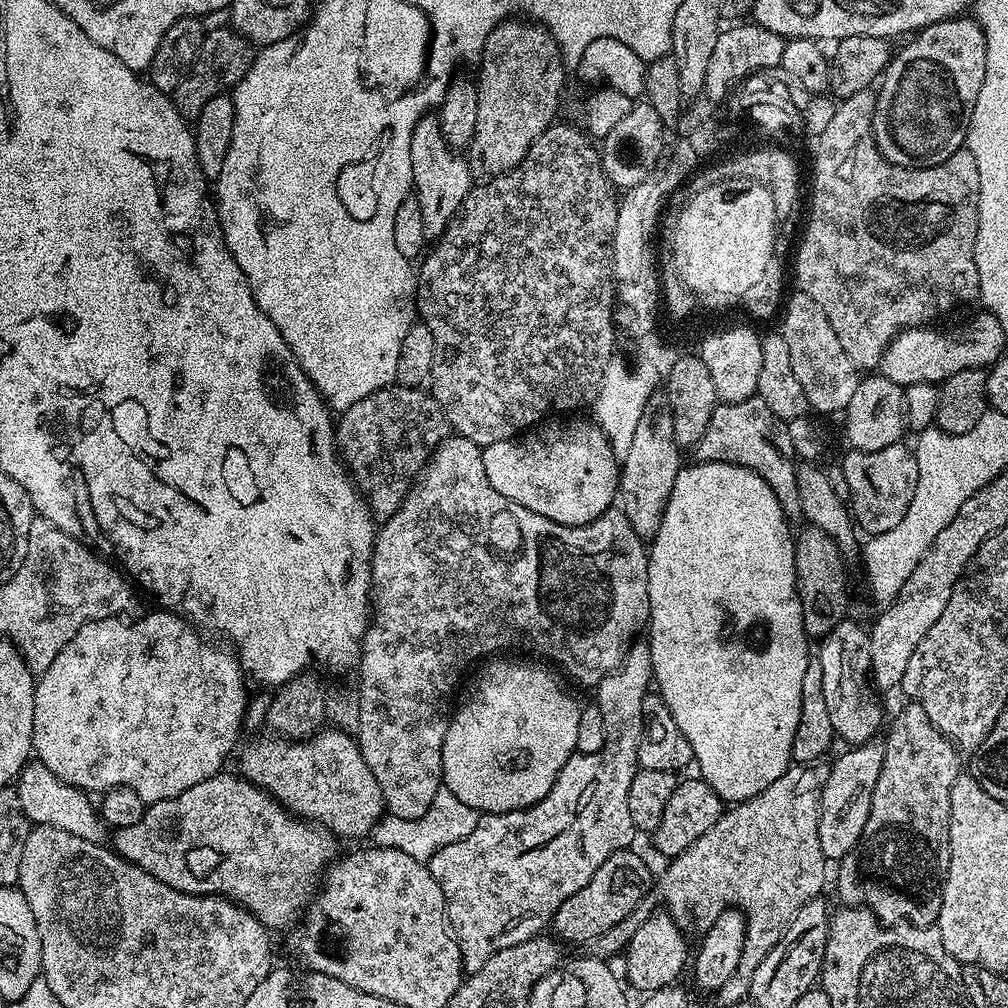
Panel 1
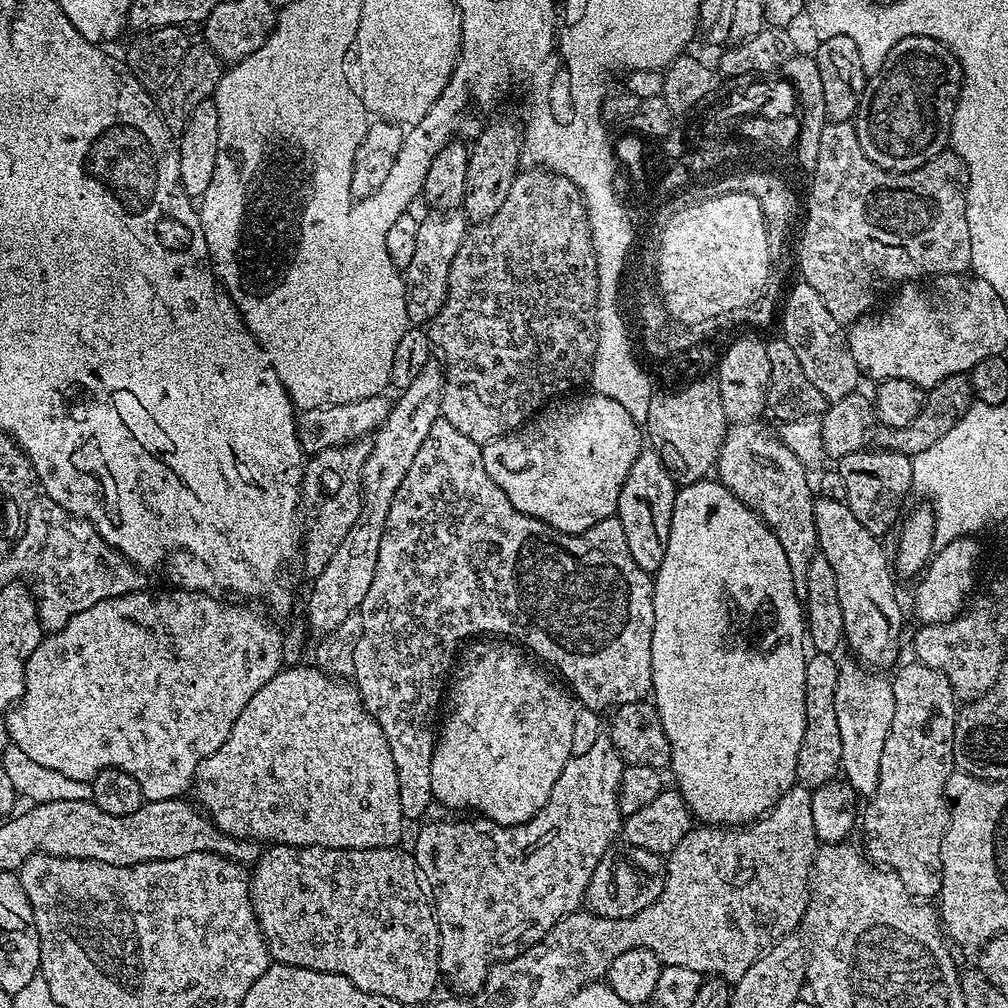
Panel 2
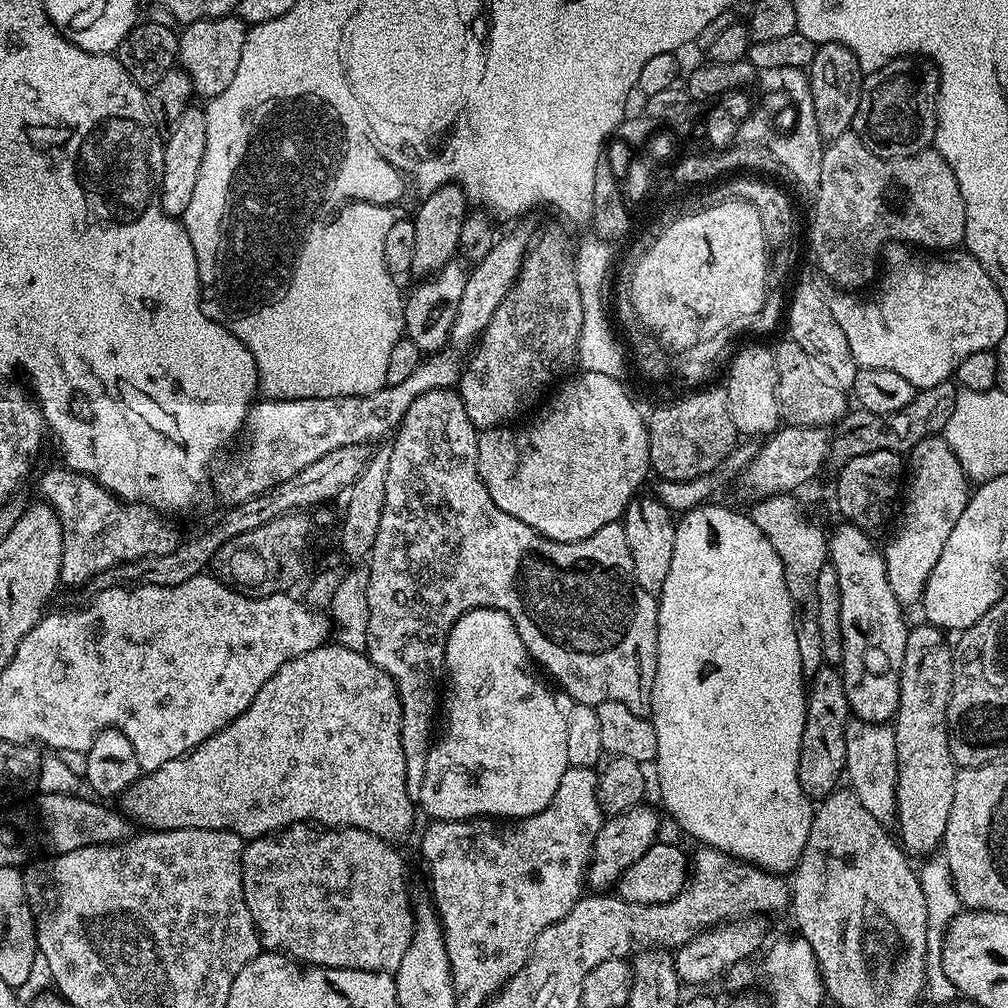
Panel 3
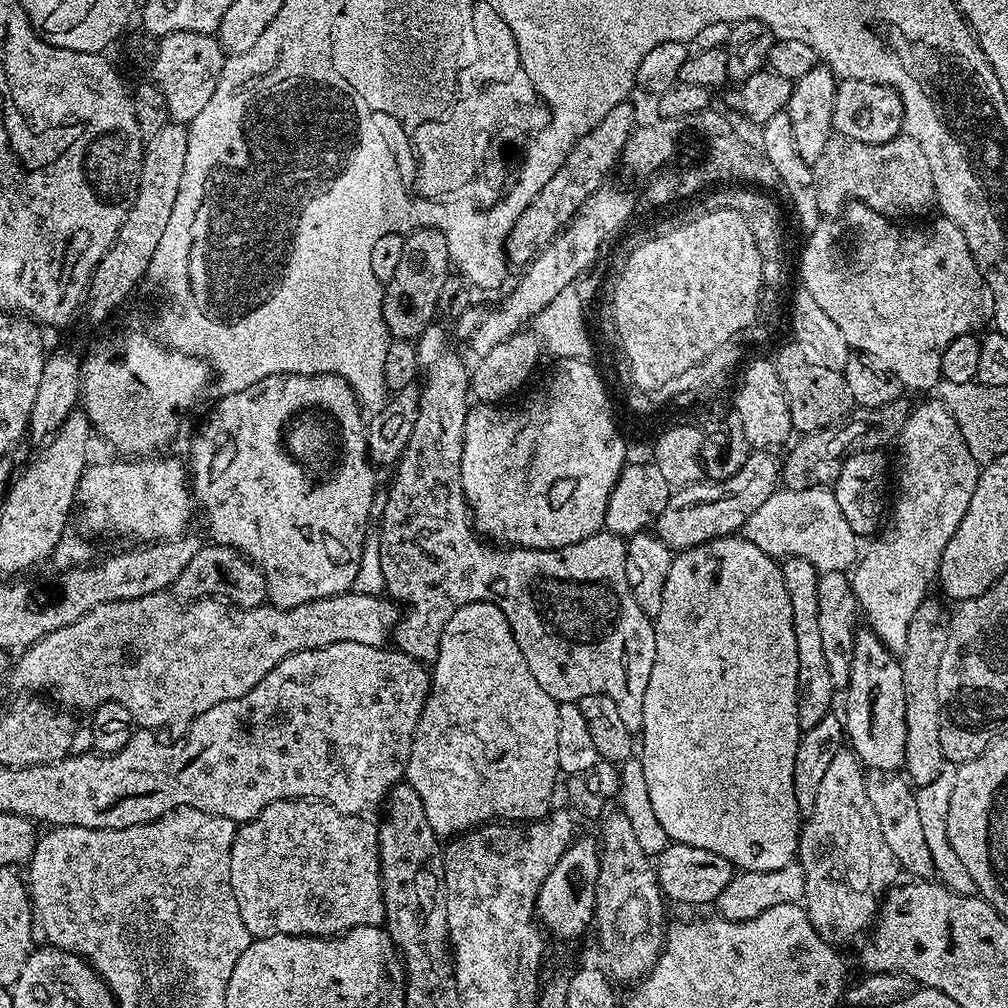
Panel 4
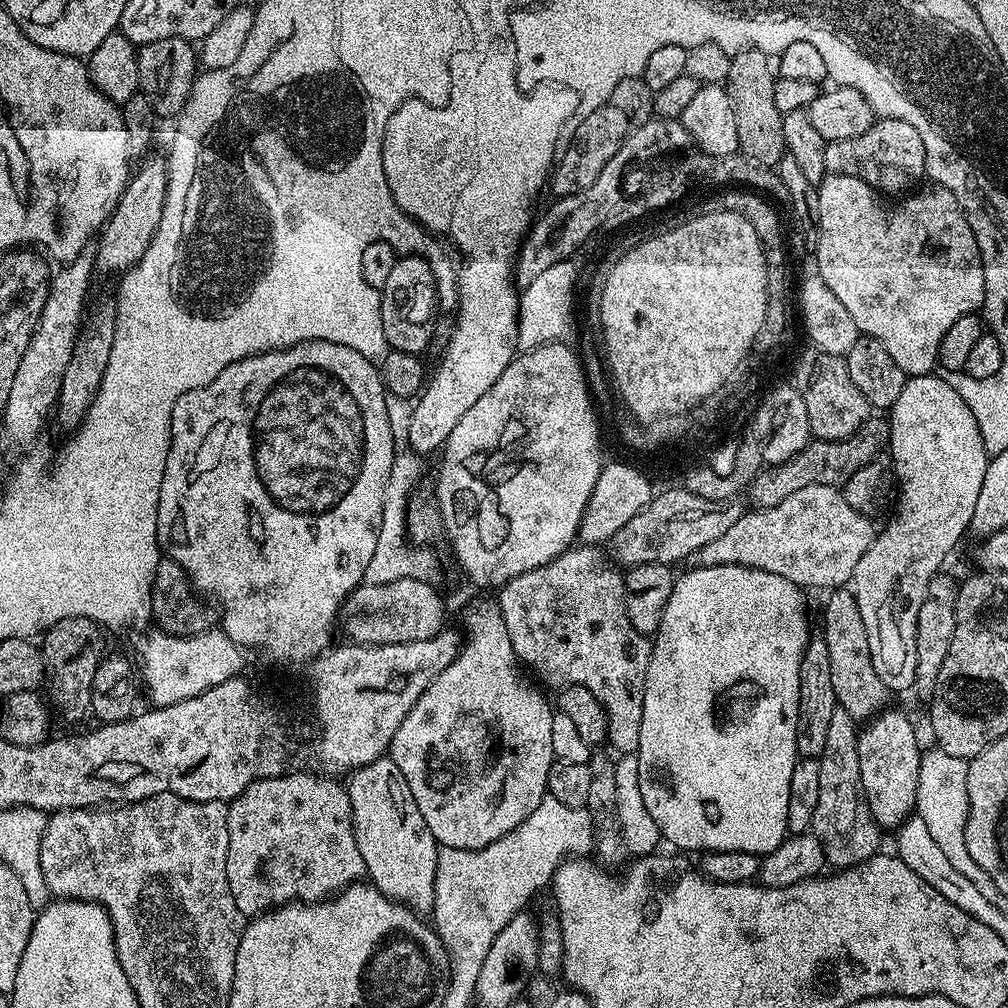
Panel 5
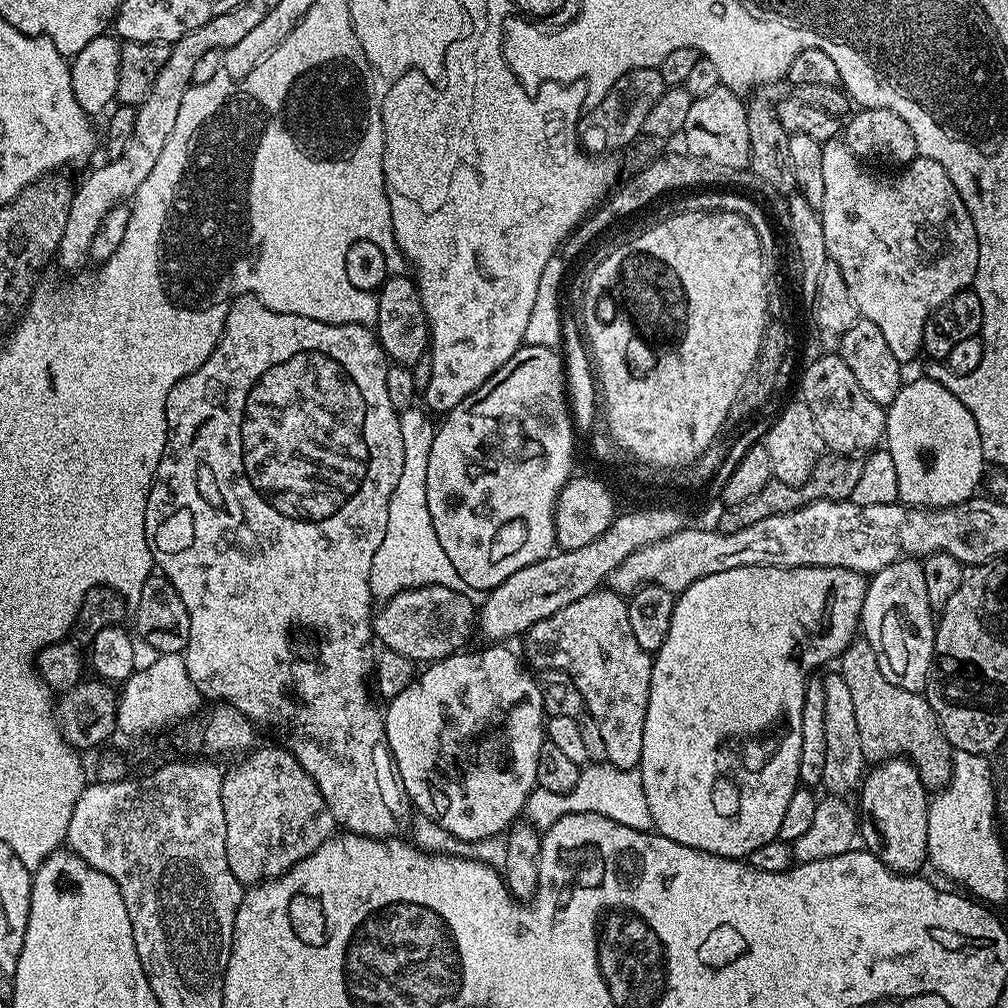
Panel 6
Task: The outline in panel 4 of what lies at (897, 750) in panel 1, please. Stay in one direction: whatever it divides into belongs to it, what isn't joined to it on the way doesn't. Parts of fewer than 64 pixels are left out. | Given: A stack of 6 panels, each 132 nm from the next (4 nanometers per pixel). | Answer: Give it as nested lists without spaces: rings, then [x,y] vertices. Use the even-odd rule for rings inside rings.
[[[929,598],[921,602],[918,610],[914,610],[914,618],[910,618],[910,630],[906,633],[906,650],[899,657],[902,666],[902,682],[904,683],[904,693],[906,694],[906,754],[904,755],[904,768],[906,775],[913,785],[929,784],[938,778],[938,774],[945,771],[946,761],[942,754],[942,742],[940,741],[940,703],[938,702],[938,666],[942,663],[942,654],[946,650],[946,638],[948,637],[948,622],[950,619],[949,609],[944,609],[935,598]]]

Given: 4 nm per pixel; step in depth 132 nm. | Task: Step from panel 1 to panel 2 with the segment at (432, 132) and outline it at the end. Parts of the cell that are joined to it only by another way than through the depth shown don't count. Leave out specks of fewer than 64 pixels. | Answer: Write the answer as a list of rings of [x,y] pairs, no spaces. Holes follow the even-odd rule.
[[[432,210],[427,214],[429,216],[418,223],[418,238],[410,266],[402,270],[408,319],[416,326],[427,325],[432,317],[438,314],[446,298],[450,262],[454,254],[458,254],[458,246],[462,246],[462,238],[470,227],[468,217],[460,210]]]

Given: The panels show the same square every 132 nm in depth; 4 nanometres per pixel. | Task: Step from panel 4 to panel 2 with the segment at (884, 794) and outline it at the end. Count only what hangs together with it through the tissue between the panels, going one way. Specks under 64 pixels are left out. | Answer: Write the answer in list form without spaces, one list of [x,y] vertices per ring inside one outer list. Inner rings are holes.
[[[859,662],[840,664],[838,690],[834,690],[834,710],[838,714],[838,734],[842,734],[842,776],[857,794],[870,798],[878,786],[878,772],[882,766],[882,746],[886,746],[886,734],[890,722],[894,722],[894,690],[891,679],[883,680],[881,673],[869,670]]]

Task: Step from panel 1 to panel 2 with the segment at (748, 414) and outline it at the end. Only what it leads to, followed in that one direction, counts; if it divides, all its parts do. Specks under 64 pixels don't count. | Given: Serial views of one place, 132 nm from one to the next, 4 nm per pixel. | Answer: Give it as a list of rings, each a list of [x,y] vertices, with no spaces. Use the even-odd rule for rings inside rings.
[[[764,422],[733,424],[724,435],[720,453],[714,469],[720,483],[734,494],[750,510],[754,510],[771,530],[774,538],[786,553],[790,562],[790,574],[794,578],[794,590],[801,597],[806,594],[806,570],[808,564],[818,555],[820,543],[818,530],[814,530],[813,481],[808,481],[809,469],[780,441],[779,435],[772,432]]]

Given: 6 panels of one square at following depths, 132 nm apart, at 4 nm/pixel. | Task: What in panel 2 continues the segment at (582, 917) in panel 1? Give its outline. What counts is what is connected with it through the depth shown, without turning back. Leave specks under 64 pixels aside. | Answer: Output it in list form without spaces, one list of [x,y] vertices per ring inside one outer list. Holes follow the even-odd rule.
[[[613,846],[604,851],[598,866],[594,866],[594,874],[584,892],[584,904],[595,916],[630,918],[638,910],[646,910],[662,894],[667,877],[665,857],[641,848]]]

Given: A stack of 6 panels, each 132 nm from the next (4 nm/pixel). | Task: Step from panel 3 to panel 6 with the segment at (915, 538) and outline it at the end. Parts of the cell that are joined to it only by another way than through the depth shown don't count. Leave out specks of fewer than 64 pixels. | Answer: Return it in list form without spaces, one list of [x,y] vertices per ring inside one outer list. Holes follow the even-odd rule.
[[[912,380],[901,384],[898,394],[892,404],[887,405],[884,417],[884,440],[890,458],[894,458],[894,471],[898,473],[898,494],[900,500],[909,506],[919,506],[922,508],[952,508],[956,504],[961,504],[964,500],[971,500],[977,495],[976,487],[980,484],[980,479],[984,476],[986,461],[982,454],[982,438],[978,434],[978,422],[974,422],[974,414],[966,410],[966,406],[960,399],[949,390],[947,383],[939,384],[936,380]],[[901,558],[890,566],[871,573],[866,590],[866,602],[862,606],[860,615],[860,628],[863,639],[868,640],[874,650],[878,670],[886,674],[886,682],[894,682],[894,686],[902,686],[902,690],[923,693],[928,681],[928,671],[932,665],[936,624],[930,598],[926,598],[926,574],[919,559]]]

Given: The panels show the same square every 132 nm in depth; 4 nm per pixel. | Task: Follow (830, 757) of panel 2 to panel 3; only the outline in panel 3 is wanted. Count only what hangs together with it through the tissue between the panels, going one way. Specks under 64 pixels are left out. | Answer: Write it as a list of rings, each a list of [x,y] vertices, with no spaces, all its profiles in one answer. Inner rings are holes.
[[[836,666],[819,668],[810,677],[806,699],[808,705],[804,715],[800,757],[796,763],[796,781],[802,786],[809,801],[819,802],[831,792],[837,791],[839,784],[836,783],[845,775],[846,726],[850,719],[850,709],[841,669]]]

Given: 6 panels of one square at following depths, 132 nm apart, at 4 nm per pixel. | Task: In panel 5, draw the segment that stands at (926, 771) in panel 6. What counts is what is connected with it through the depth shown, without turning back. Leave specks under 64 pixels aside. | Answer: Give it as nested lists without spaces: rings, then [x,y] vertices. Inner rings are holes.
[[[851,587],[833,588],[827,593],[827,596],[828,601],[824,604],[822,635],[826,647],[830,649],[830,679],[834,685],[836,702],[858,722],[867,722],[889,707],[890,689],[884,685],[882,678],[878,678],[878,674],[874,670],[874,662],[870,658],[870,642],[866,638],[866,625],[862,623],[862,614],[858,610],[858,602],[854,598]]]

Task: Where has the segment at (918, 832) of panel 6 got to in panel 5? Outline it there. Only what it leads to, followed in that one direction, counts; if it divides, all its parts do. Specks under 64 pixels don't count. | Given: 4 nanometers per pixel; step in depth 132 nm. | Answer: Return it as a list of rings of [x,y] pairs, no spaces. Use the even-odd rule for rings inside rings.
[[[885,710],[872,717],[859,729],[858,770],[862,770],[862,790],[870,806],[870,814],[884,830],[895,830],[913,815],[918,794],[918,766],[920,765],[921,745],[916,745],[916,728],[908,721],[904,712]]]

